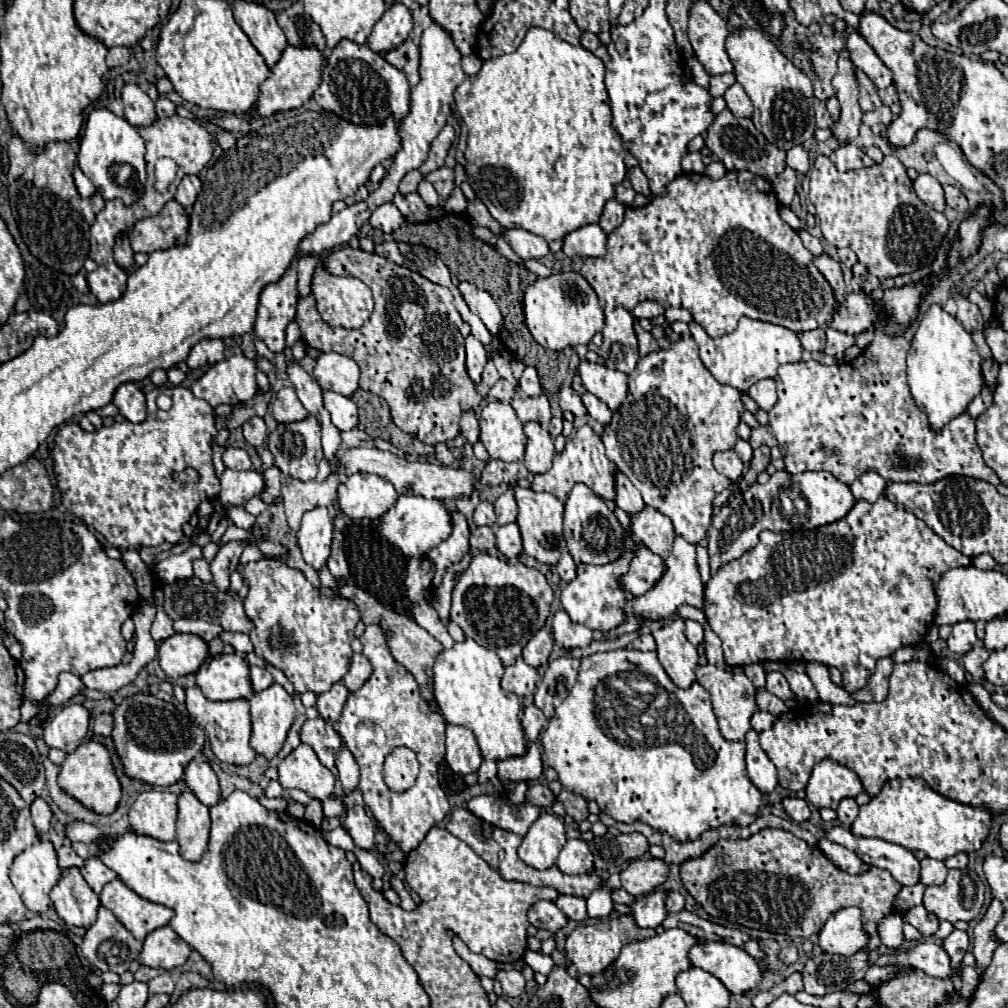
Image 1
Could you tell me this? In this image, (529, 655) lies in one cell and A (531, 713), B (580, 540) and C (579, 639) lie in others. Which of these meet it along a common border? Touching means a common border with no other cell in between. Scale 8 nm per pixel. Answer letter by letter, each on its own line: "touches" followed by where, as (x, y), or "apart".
A: apart
B: apart
C: touches (552, 637)

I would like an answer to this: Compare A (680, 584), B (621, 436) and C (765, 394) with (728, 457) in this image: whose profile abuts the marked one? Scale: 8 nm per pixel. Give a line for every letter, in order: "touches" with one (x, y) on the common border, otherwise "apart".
A: apart
B: touches (716, 469)
C: apart

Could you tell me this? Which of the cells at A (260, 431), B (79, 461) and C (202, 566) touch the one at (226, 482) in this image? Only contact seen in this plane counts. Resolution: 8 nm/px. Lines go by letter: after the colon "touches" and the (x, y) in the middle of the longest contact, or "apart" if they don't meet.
A: apart
B: touches (219, 490)
C: apart

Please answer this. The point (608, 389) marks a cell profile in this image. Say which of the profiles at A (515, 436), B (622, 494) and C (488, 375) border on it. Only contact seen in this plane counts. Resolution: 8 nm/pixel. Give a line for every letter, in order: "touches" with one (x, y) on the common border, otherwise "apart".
A: apart
B: apart
C: apart

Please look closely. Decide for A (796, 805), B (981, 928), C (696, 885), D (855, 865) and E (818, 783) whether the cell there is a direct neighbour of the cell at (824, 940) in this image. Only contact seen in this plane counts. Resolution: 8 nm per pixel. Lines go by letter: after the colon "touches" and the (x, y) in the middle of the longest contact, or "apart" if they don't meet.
A: apart
B: apart
C: touches (843, 908)
D: apart
E: apart

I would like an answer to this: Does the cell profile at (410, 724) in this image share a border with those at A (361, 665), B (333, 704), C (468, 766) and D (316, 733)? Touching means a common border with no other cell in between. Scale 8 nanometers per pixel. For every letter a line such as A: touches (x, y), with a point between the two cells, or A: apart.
A: touches (370, 673)
B: touches (342, 709)
C: touches (444, 741)
D: touches (338, 733)

